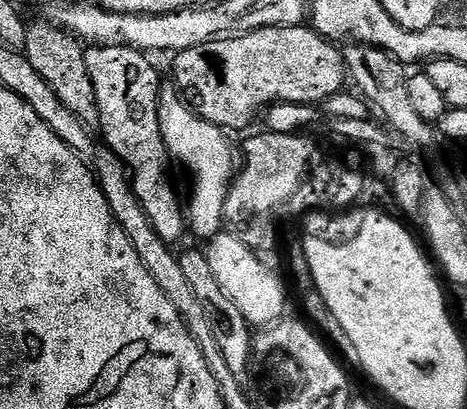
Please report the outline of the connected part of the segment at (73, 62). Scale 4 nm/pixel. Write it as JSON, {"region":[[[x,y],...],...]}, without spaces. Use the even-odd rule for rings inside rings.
{"region":[[[51,22],[44,24],[28,24],[26,34],[26,46],[22,49],[24,57],[42,74],[46,80],[46,86],[54,92],[62,106],[70,110],[83,124],[89,126],[99,125],[100,111],[96,105],[96,95],[94,94],[94,82],[90,82],[90,74],[86,70],[85,45],[77,40],[71,32],[57,28]]]}

